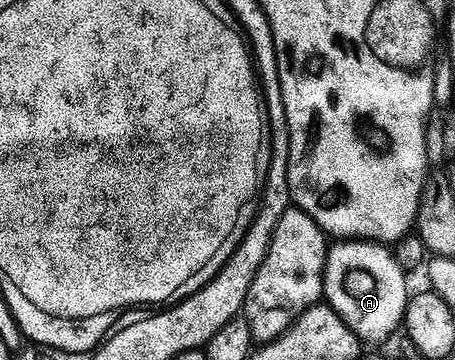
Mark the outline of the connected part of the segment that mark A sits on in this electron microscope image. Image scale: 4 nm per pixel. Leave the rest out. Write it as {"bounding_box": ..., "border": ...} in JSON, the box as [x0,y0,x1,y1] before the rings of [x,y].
{"bounding_box":[324,241,411,344],"border":[[[341,241],[338,244],[338,247],[337,244],[330,246],[329,259],[325,263],[324,302],[355,332],[358,339],[366,344],[381,343],[397,330],[400,332],[405,322],[405,311],[411,298],[409,283],[405,280],[408,279],[407,272],[397,264],[392,250],[376,241]]]}

